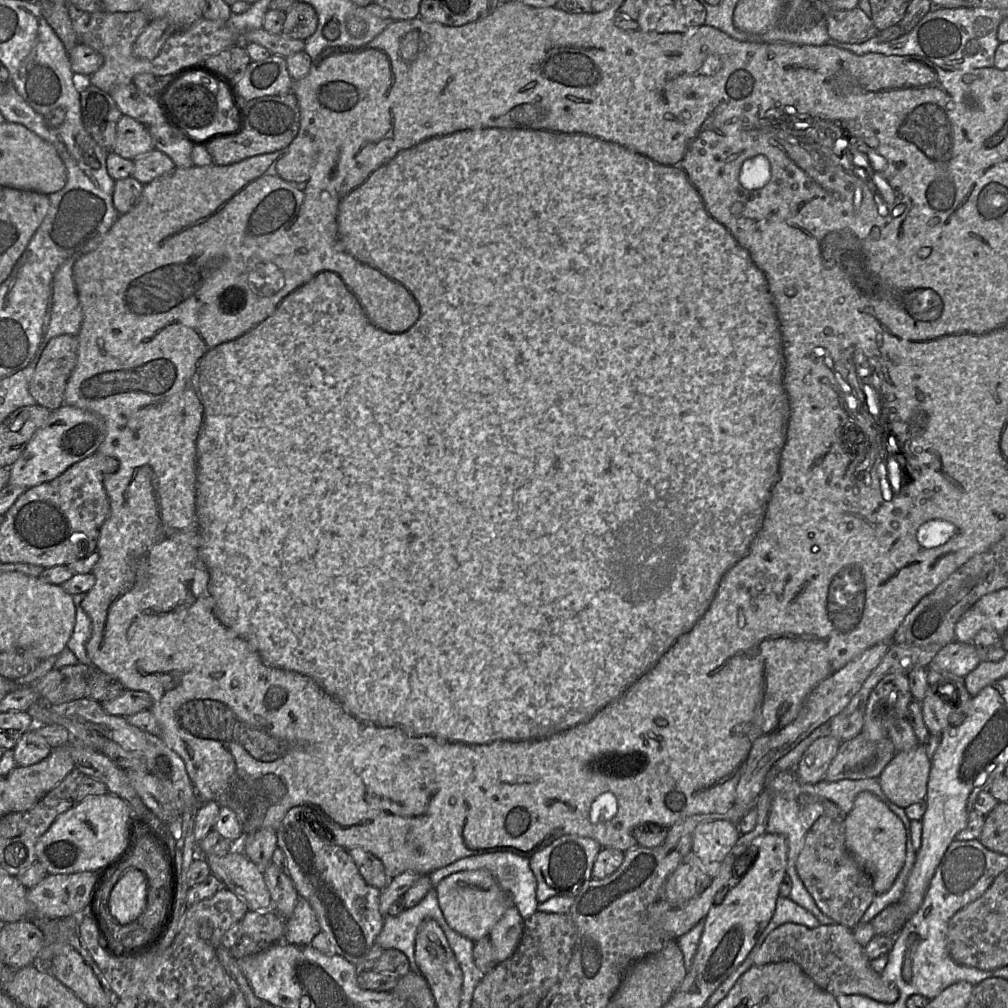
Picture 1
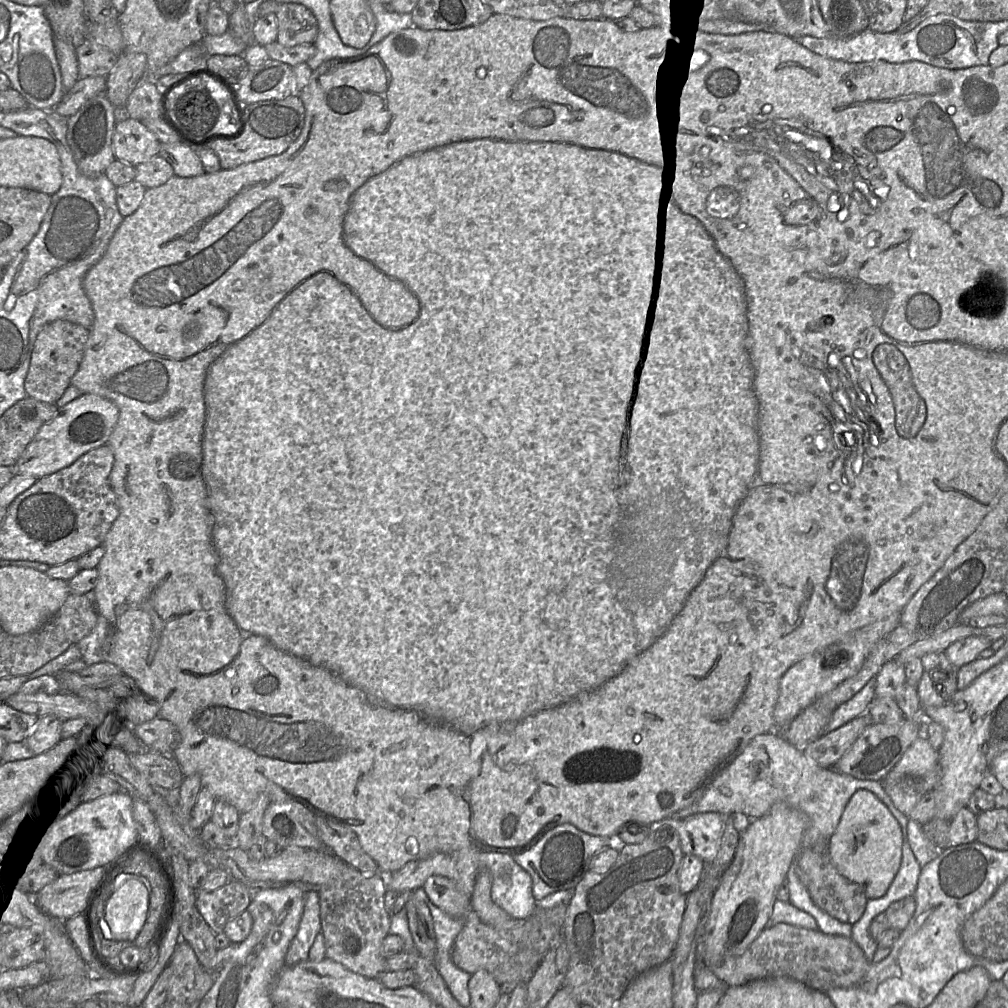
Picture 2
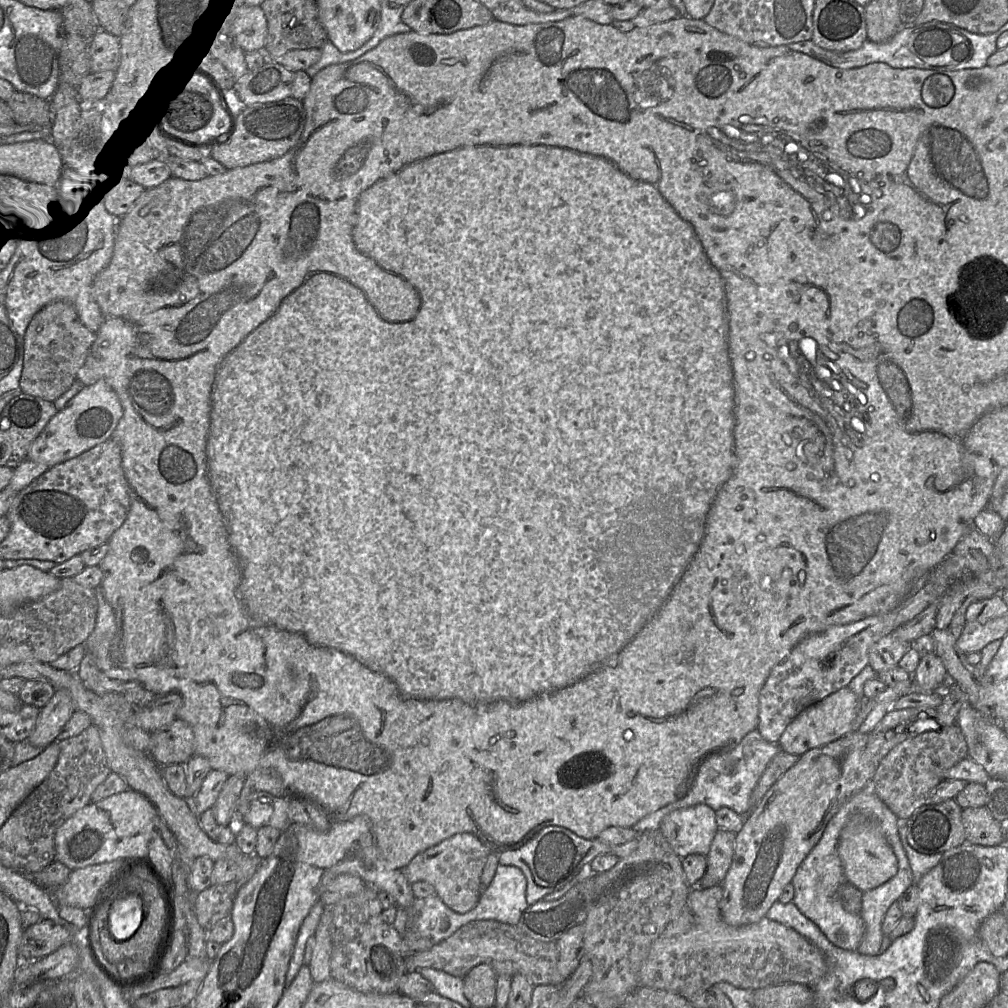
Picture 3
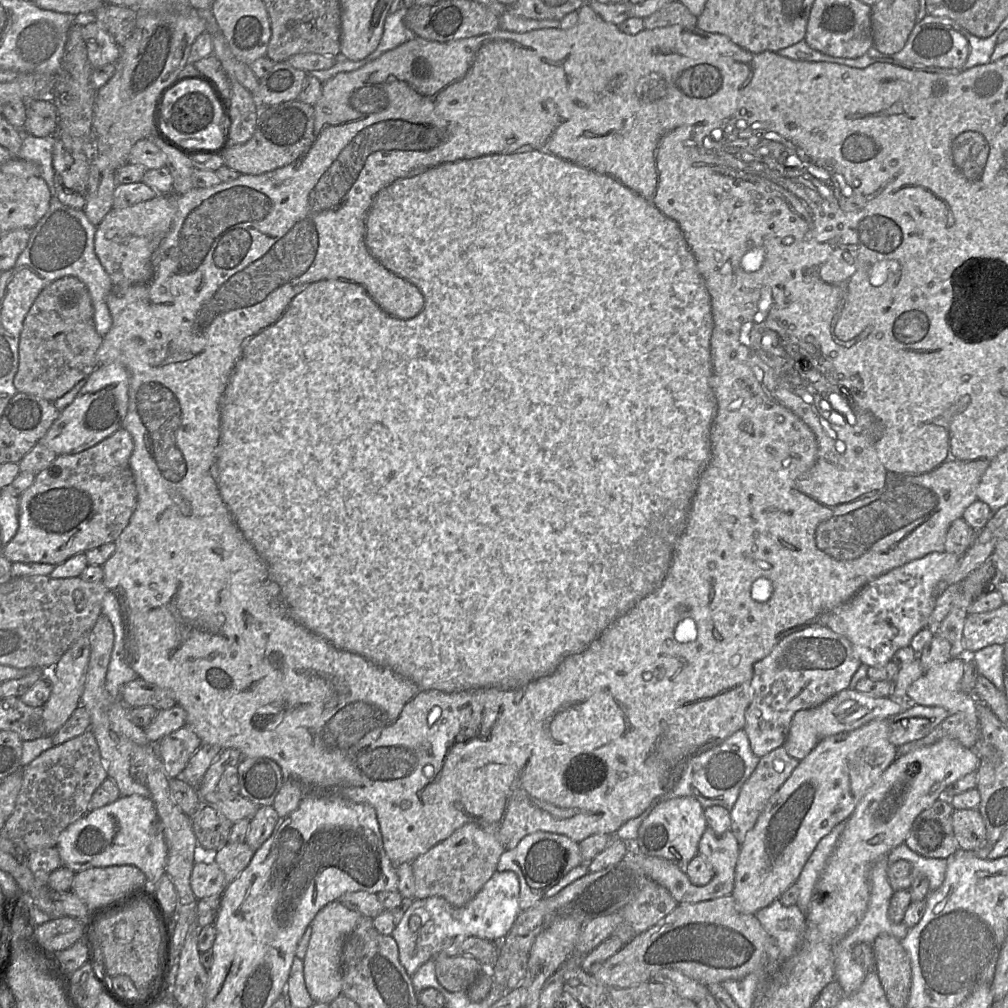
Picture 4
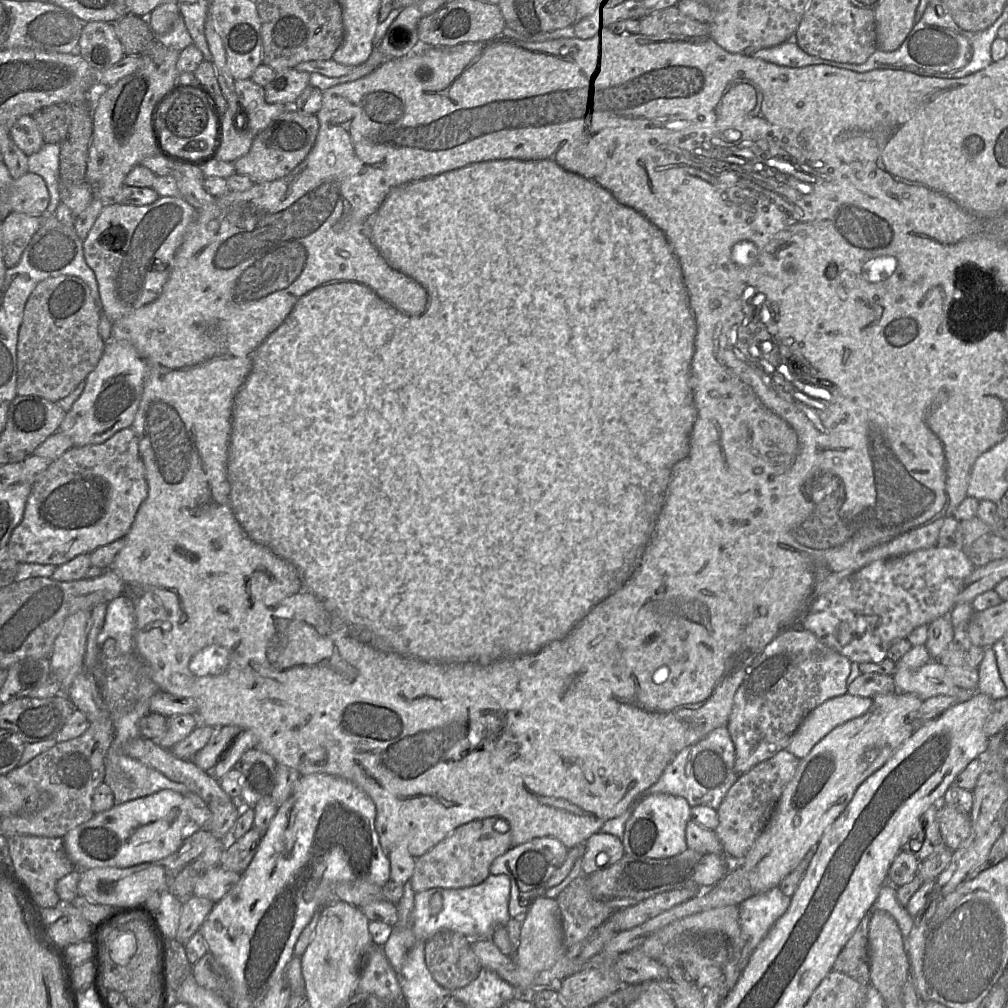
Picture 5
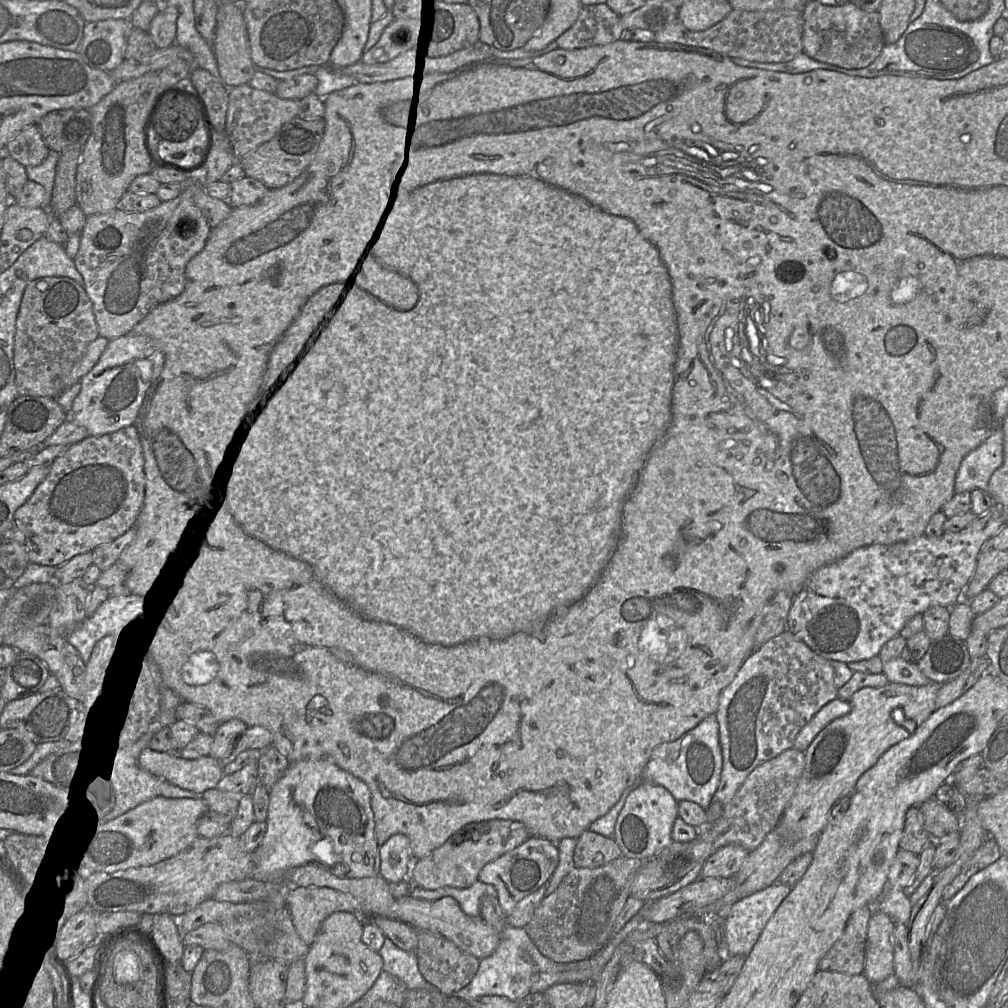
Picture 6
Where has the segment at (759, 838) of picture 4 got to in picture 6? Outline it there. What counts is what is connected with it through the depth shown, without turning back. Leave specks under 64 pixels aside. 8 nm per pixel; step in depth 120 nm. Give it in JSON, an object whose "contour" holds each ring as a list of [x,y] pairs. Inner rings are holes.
{"contour":[[[889,682],[883,687],[864,687],[855,692],[849,700],[851,711],[829,723],[805,751],[804,771],[794,795],[774,830],[790,842],[820,835],[829,820],[833,806],[854,788],[861,775],[875,765],[879,757],[890,747],[908,738],[936,710],[939,686],[934,682],[925,686]]]}

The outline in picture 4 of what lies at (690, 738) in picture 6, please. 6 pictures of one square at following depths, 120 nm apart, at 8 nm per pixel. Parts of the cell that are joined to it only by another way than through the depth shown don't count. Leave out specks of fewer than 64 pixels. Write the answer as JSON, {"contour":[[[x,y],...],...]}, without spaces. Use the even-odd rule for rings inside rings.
{"contour":[[[736,731],[719,745],[691,758],[668,797],[693,797],[704,809],[719,805],[730,811],[737,801],[741,787],[751,776],[759,761],[760,758],[751,750],[749,738],[745,731]]]}

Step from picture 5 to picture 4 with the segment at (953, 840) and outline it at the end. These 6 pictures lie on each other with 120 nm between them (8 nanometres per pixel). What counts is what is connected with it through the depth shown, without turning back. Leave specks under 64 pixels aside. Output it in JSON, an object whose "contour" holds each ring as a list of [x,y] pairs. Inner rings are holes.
{"contour":[[[954,809],[953,833],[960,850],[976,851],[986,843],[986,827],[978,809]]]}

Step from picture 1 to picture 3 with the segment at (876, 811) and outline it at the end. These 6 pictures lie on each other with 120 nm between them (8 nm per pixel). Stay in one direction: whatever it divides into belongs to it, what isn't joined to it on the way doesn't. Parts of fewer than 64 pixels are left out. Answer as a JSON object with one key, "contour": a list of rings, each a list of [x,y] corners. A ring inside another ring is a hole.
{"contour":[[[861,815],[853,816],[840,833],[837,853],[847,882],[862,892],[872,890],[891,879],[898,871],[898,860],[877,823]]]}

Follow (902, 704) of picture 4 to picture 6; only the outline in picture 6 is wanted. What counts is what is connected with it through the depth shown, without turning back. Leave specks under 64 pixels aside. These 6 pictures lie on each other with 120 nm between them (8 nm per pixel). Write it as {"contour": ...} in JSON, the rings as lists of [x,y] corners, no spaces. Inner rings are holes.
{"contour":[[[836,698],[824,705],[798,733],[794,748],[805,751],[815,737],[833,720],[847,715],[852,709],[849,701]]]}

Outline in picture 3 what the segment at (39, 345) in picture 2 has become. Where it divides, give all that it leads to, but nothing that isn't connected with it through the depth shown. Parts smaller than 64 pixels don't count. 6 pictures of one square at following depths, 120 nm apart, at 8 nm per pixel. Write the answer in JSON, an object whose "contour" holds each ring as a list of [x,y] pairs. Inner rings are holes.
{"contour":[[[56,301],[43,307],[31,319],[24,336],[21,391],[54,402],[77,379],[95,339],[96,334],[81,322],[68,302]]]}

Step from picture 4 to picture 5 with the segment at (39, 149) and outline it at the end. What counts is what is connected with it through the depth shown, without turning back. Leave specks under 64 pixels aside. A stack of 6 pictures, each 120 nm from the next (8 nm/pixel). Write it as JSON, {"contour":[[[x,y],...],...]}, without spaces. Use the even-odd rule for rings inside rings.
{"contour":[[[44,143],[42,148],[28,156],[28,172],[43,178],[49,192],[46,214],[53,214],[60,203],[60,144]]]}

